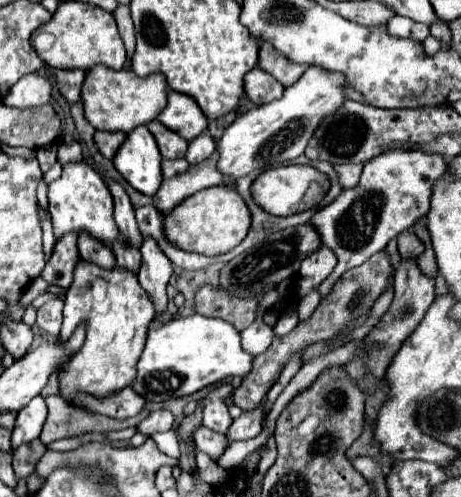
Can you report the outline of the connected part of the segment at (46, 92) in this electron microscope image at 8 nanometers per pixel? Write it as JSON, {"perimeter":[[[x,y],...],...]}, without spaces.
{"perimeter":[[[29,73],[29,75],[23,75],[9,89],[9,93],[5,95],[3,101],[5,101],[5,105],[19,107],[19,109],[39,107],[39,105],[45,105],[51,101],[51,89],[53,89],[53,83],[47,75]]]}

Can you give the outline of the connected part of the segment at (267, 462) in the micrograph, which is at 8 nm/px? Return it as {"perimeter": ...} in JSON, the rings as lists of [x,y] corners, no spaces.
{"perimeter":[[[272,435],[268,440],[267,446],[262,454],[259,462],[258,471],[265,474],[267,470],[275,463],[277,457],[277,449],[274,436]]]}

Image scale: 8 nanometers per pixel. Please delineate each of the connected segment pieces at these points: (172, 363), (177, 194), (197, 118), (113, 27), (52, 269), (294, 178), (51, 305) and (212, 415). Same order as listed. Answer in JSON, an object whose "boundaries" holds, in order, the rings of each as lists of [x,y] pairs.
{"boundaries":[[[[199,313],[177,317],[163,325],[151,325],[145,349],[137,361],[133,389],[145,401],[167,401],[191,395],[225,377],[245,377],[251,371],[251,355],[241,349],[241,337],[235,327],[223,319],[203,317]]],[[[215,151],[209,159],[197,163],[197,165],[191,165],[185,173],[175,175],[173,179],[165,179],[157,191],[157,203],[155,203],[157,211],[167,215],[181,201],[195,195],[197,191],[223,183],[225,177],[217,171],[217,157],[219,155]]],[[[169,91],[167,99],[167,107],[157,117],[165,127],[179,133],[187,141],[195,139],[207,129],[207,119],[197,107],[195,99],[189,99],[189,95],[181,95],[177,91]]],[[[63,1],[59,9],[53,13],[53,19],[43,27],[55,35],[55,43],[49,51],[41,53],[41,59],[55,69],[91,69],[95,65],[105,65],[109,69],[125,67],[125,47],[117,31],[117,23],[111,13],[101,7],[79,3],[79,1]]],[[[65,235],[65,239],[57,239],[53,245],[53,253],[47,259],[47,265],[41,271],[41,277],[51,283],[67,289],[73,281],[73,269],[79,261],[77,251],[77,235]]],[[[285,165],[285,167],[267,169],[265,173],[261,173],[255,179],[251,191],[257,205],[261,205],[267,213],[287,217],[287,215],[317,207],[329,191],[329,179],[325,173],[321,173],[311,165]]],[[[51,299],[45,305],[37,309],[37,325],[47,331],[53,337],[59,337],[61,329],[61,319],[63,319],[63,301],[61,299]]],[[[221,383],[215,389],[211,389],[203,399],[203,425],[217,431],[217,433],[227,433],[229,425],[231,425],[231,415],[229,415],[229,407],[225,403],[227,397],[233,395],[233,385],[231,383]]]]}

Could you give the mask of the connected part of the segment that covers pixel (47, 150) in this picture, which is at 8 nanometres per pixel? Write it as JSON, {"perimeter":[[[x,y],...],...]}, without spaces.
{"perimeter":[[[51,143],[51,145],[45,145],[45,147],[37,149],[37,161],[41,165],[41,171],[47,173],[51,169],[51,165],[57,161],[57,145]]]}

